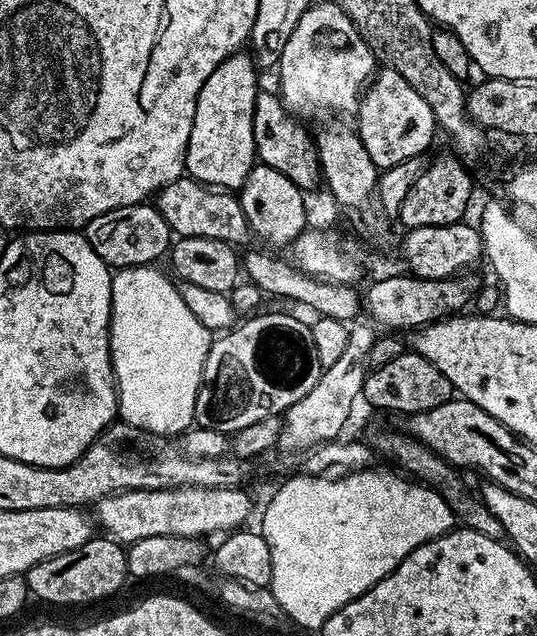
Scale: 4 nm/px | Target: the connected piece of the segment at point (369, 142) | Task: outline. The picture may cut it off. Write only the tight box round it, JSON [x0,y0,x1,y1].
[354,66,438,169]

